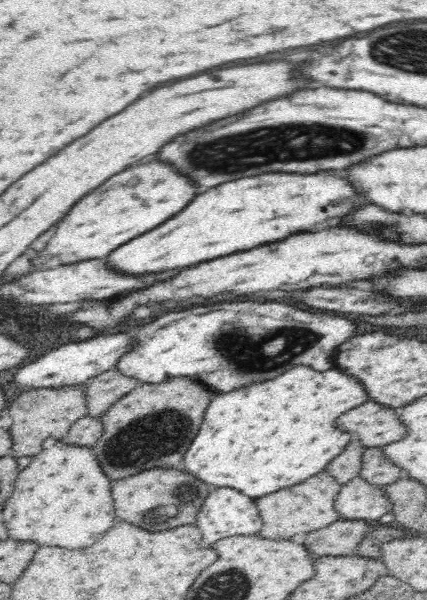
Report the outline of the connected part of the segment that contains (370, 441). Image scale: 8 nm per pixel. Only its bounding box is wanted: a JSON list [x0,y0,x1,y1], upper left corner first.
[338,401,408,447]

